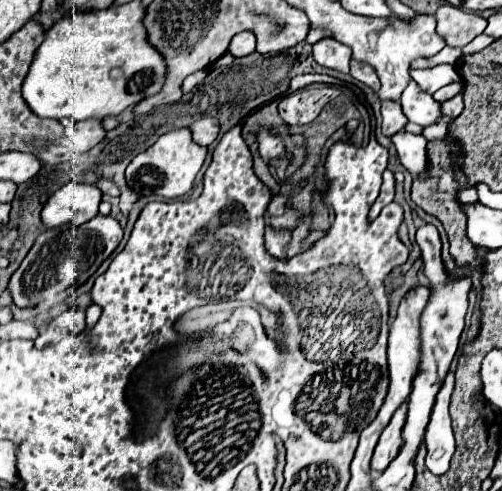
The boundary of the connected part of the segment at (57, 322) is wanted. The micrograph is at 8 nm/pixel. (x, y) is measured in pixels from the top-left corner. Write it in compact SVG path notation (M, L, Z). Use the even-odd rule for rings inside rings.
M83 308L67 310L67 312L59 314L57 318L51 320L51 324L47 326L47 330L41 332L35 338L35 346L37 348L45 348L45 346L51 346L51 344L57 344L67 334L77 334L83 328L85 328L85 310Z

